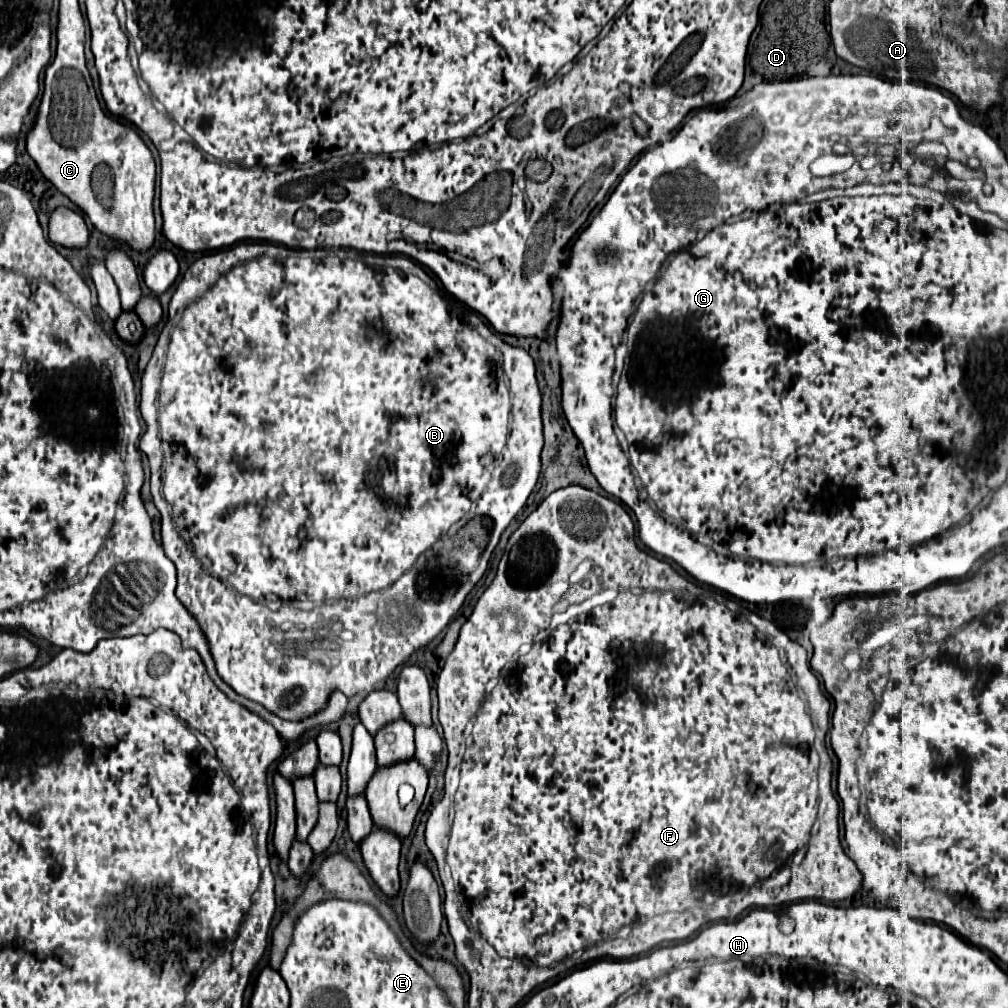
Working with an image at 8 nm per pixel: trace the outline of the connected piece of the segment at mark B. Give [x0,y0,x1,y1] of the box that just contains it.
[139,242,541,722]

